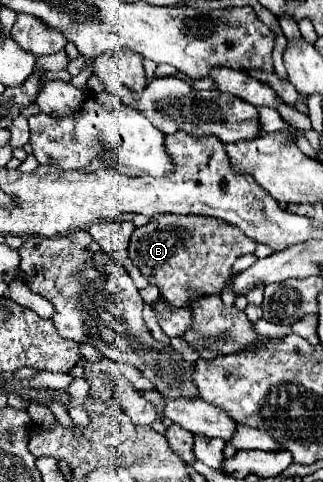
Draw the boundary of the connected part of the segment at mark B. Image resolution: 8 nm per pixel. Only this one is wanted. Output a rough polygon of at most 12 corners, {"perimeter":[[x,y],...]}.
{"perimeter":[[161,214],[129,258],[179,308],[219,292],[257,242],[237,226]]}

